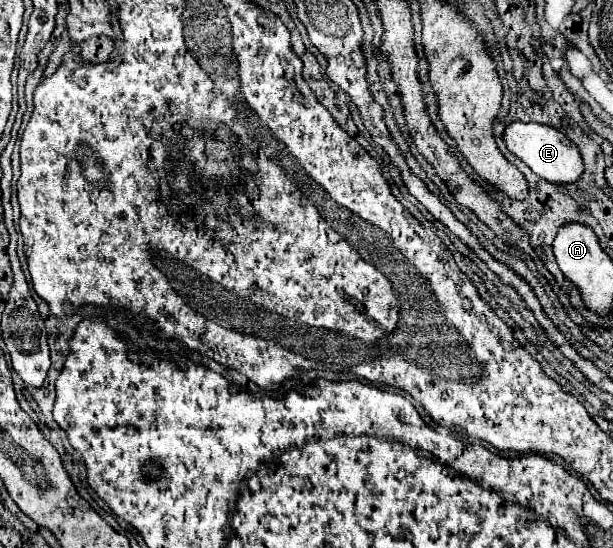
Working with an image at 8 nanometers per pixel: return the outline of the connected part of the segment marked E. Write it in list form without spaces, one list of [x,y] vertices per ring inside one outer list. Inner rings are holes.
[[[515,120],[505,126],[503,140],[505,140],[505,146],[509,148],[509,152],[513,152],[517,158],[521,158],[537,176],[541,176],[553,184],[573,182],[583,172],[581,154],[577,152],[577,146],[567,136],[561,136],[561,132],[557,132],[555,128],[547,128],[537,122],[525,124],[525,122]]]

